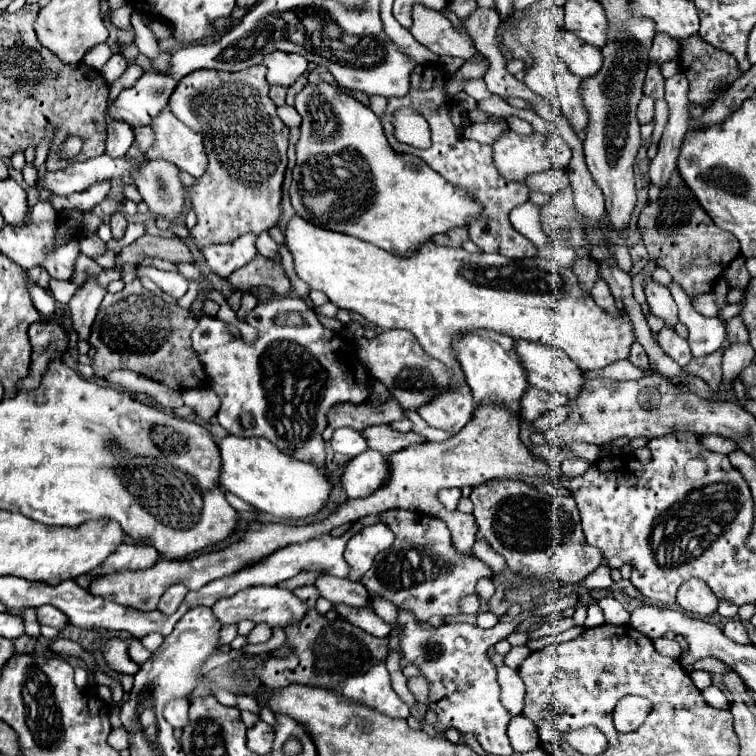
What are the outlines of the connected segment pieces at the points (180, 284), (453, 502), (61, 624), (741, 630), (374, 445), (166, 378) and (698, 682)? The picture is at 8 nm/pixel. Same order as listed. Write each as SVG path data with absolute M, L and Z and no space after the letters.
M140 267L138 278L142 278L142 275L173 298L181 298L187 292L188 280L177 272L162 271L154 267Z
M441 488L437 492L439 502L448 510L454 511L457 509L458 502L461 498L461 490L459 488Z
M53 606L37 608L37 622L53 626L53 628L65 628L69 624L69 620L65 620L63 612L57 612L57 608L53 608Z
M729 620L727 624L725 624L725 628L723 628L723 632L725 632L725 636L729 636L733 642L737 642L737 644L749 644L749 638L747 638L747 630L745 630L745 626L739 622L739 620Z
M379 424L379 426L367 426L361 430L361 436L367 440L367 446L371 450L377 450L385 456L395 454L403 448L407 448L409 444L417 444L417 442L425 442L423 436L415 434L415 432L395 432L391 430L387 424Z
M137 278L117 294L107 292L89 336L89 358L93 360L95 378L107 378L111 370L133 370L173 390L205 386L207 376L189 338L195 326L197 320L189 320L185 308L151 294Z
M703 670L691 672L691 680L693 680L693 684L695 684L699 690L705 690L707 686L711 686L711 674L709 674L709 672L703 672Z

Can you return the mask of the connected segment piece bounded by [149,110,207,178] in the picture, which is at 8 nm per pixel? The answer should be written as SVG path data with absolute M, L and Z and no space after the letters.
M171 110L161 112L151 124L157 132L153 152L149 156L161 156L173 160L179 168L189 172L193 178L199 178L207 170L207 156L203 148L203 136L185 126Z

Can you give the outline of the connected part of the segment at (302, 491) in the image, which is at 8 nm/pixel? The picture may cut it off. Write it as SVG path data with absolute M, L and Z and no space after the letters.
M225 436L219 444L223 468L221 484L241 500L249 502L261 512L273 514L279 520L301 520L317 514L329 500L333 482L325 466L295 460L283 454L275 444L265 438L237 438Z

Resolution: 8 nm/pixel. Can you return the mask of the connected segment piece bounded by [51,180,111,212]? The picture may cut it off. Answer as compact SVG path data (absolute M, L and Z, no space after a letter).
M105 180L105 182L95 182L93 186L89 186L87 190L83 192L75 192L71 194L69 198L57 198L57 200L51 200L53 208L57 212L69 212L69 210L81 210L81 212L87 212L91 208L95 208L107 194L109 194L109 188L111 184Z

